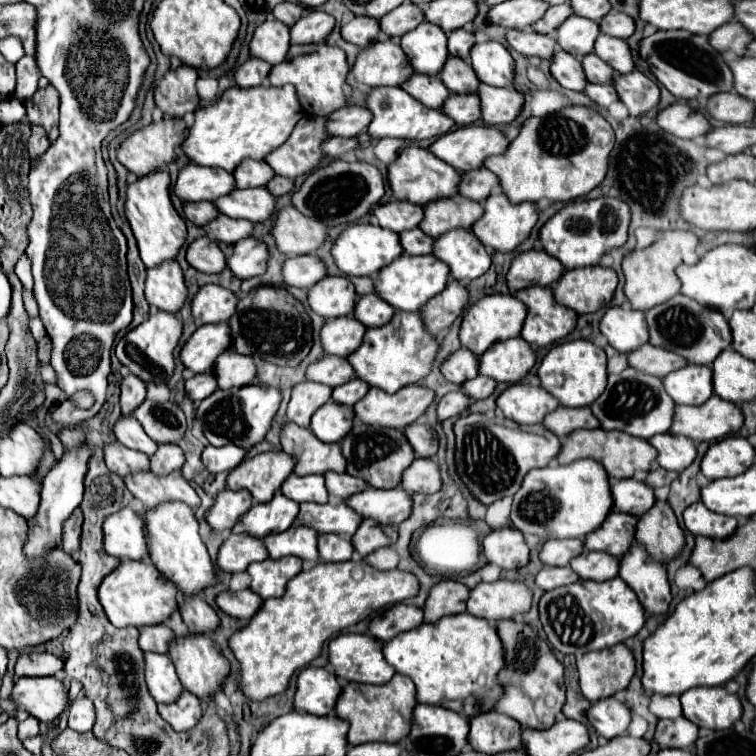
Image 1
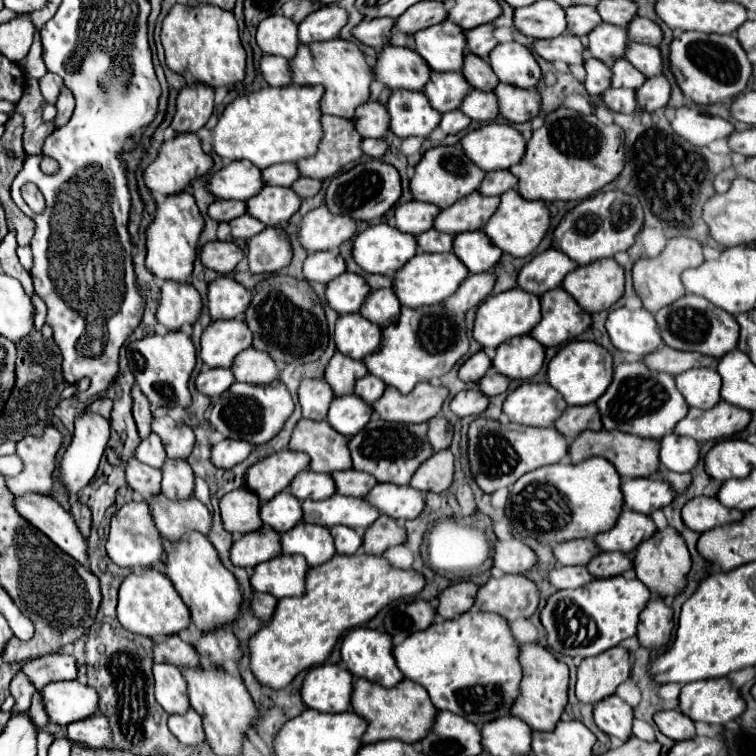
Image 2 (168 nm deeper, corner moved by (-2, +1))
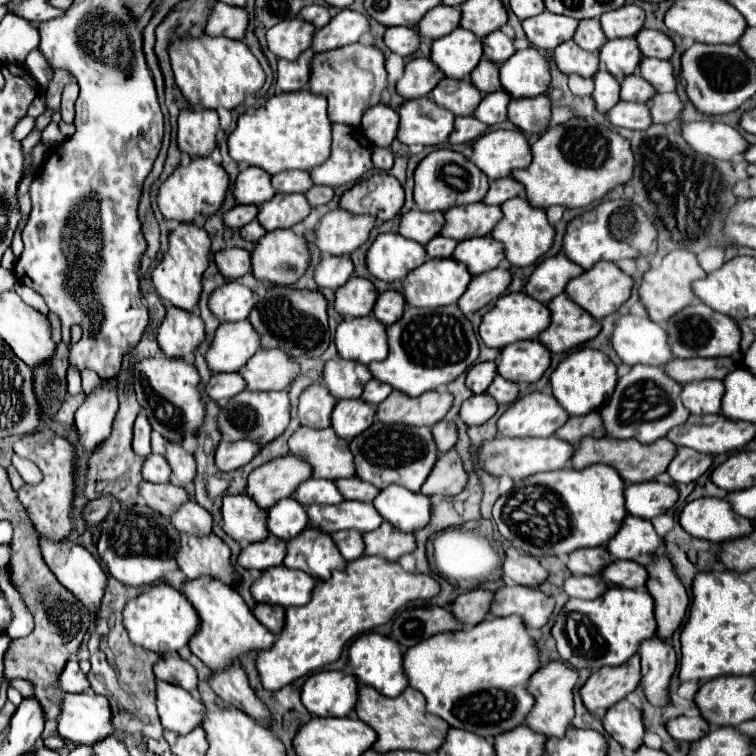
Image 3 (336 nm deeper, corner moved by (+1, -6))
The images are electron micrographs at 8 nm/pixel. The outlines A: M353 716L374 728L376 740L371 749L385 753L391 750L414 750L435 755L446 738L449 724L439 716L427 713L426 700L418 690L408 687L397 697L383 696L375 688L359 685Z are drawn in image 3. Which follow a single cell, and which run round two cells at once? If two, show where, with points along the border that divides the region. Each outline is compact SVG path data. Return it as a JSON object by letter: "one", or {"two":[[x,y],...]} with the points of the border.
{"A":"one"}

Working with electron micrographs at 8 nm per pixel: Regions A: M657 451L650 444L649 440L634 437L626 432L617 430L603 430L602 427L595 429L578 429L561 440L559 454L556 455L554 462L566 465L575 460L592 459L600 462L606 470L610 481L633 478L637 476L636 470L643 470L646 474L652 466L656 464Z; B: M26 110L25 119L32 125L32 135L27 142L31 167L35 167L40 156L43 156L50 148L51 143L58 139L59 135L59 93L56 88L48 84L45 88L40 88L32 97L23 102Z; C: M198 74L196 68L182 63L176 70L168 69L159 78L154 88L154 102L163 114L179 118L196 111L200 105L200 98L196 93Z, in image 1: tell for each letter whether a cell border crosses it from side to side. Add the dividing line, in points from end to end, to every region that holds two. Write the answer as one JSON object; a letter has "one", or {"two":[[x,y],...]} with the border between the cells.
{"A":"one","B":{"two":[[32,125],[38,125],[45,132],[50,143]]},"C":"one"}

